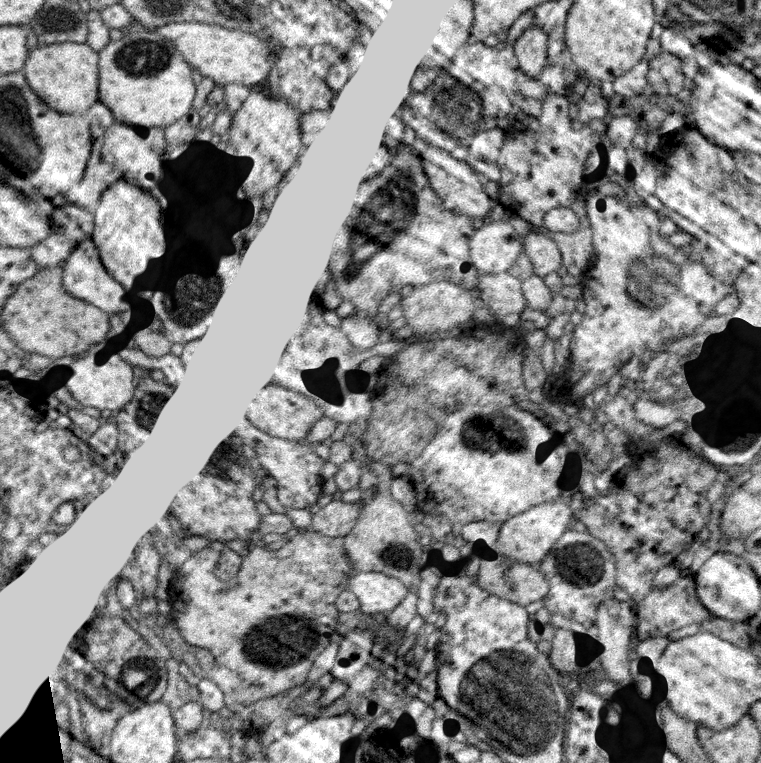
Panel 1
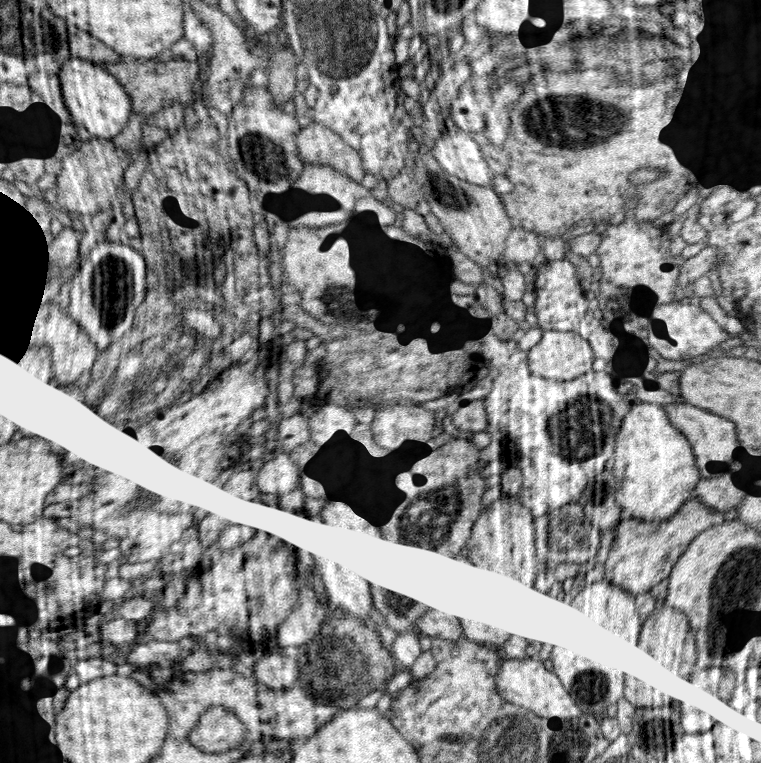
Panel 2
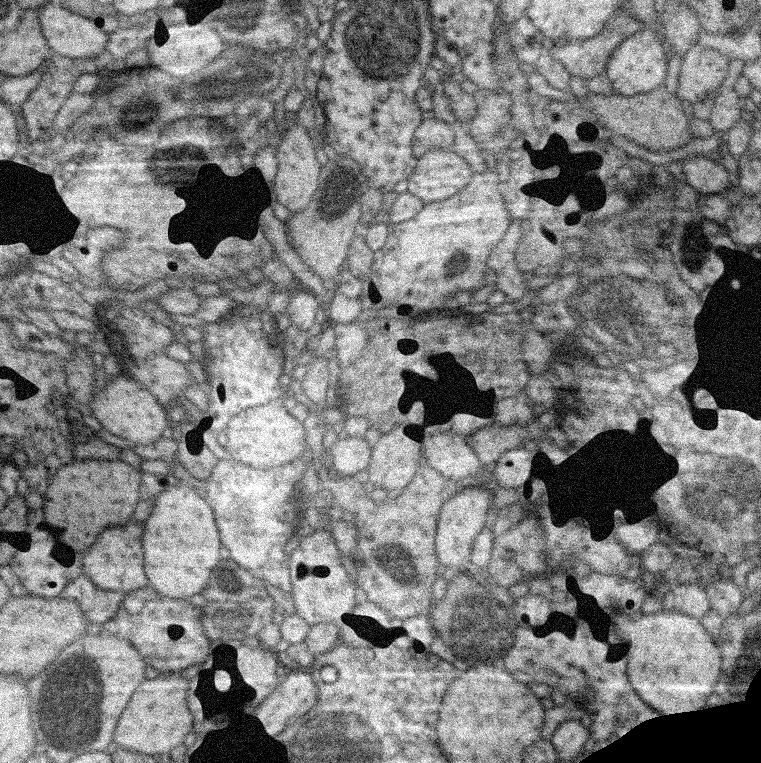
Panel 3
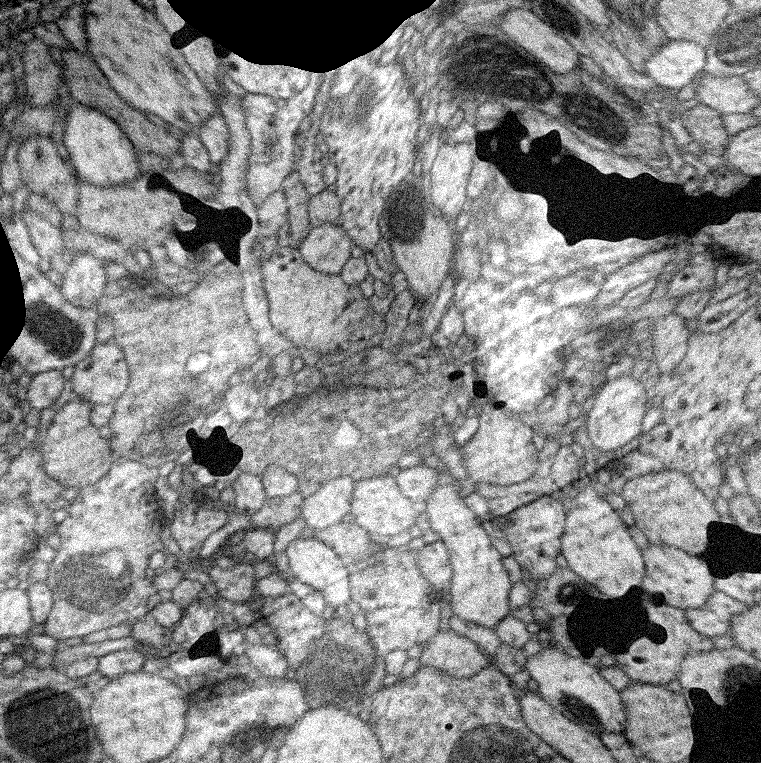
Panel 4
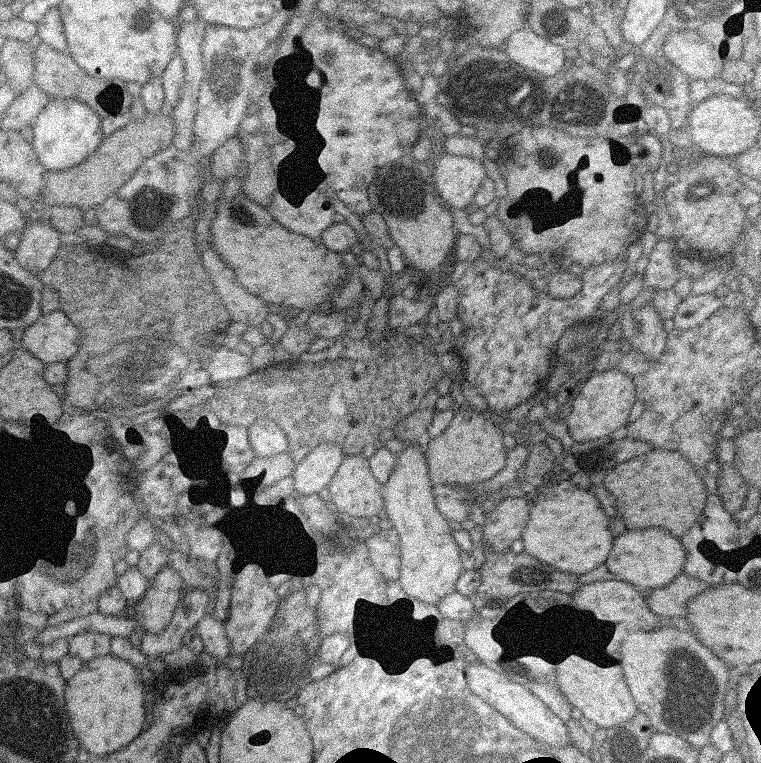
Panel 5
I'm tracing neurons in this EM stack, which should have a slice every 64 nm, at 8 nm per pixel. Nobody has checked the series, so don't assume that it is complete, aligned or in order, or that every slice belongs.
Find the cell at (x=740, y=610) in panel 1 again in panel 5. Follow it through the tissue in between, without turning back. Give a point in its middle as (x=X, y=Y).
(x=66, y=132)

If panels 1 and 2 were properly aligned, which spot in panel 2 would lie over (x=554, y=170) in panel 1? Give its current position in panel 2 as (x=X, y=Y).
(x=226, y=594)

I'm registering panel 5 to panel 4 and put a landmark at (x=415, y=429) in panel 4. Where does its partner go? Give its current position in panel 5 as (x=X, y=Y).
(x=396, y=412)

